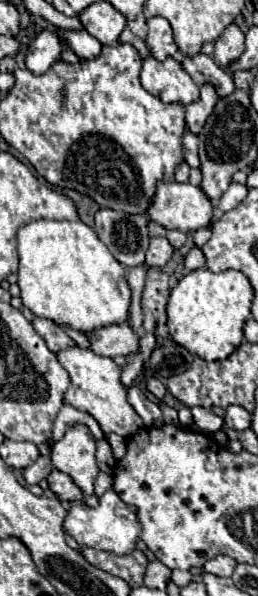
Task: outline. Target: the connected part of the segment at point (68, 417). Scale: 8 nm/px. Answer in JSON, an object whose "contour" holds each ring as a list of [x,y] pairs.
{"contour":[[[64,404],[62,406],[62,410],[60,410],[60,414],[58,414],[56,422],[54,422],[52,440],[60,440],[64,436],[64,432],[68,428],[72,428],[74,424],[84,424],[90,430],[90,434],[92,434],[94,440],[104,440],[104,432],[102,432],[100,424],[96,424],[96,420],[92,416],[88,416],[86,412],[76,410],[76,408],[72,408],[70,404]]]}

